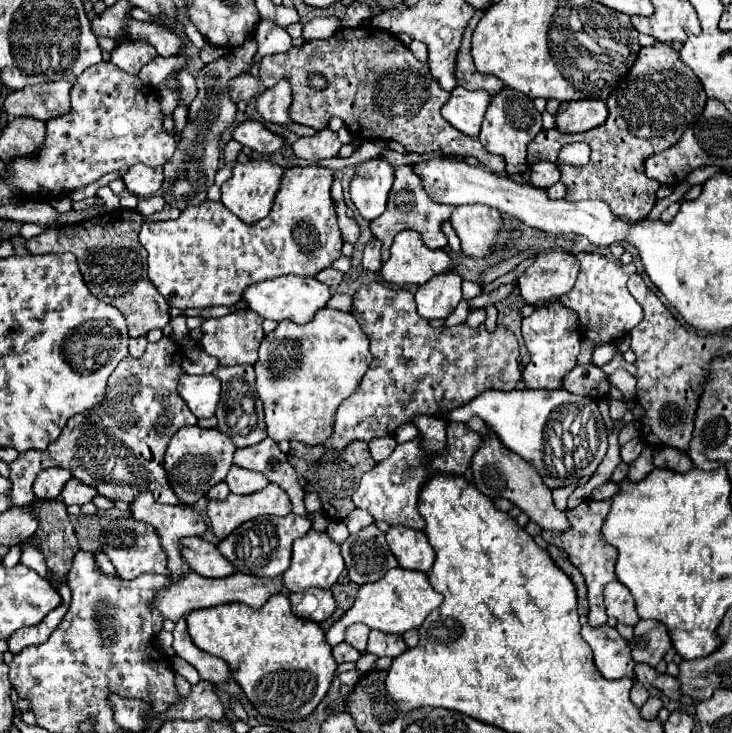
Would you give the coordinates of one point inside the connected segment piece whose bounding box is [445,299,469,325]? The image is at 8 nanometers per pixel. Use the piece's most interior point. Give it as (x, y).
(460, 314)

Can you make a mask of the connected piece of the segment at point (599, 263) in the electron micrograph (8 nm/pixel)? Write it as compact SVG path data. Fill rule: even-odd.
M577 253L575 257L581 265L581 271L575 287L561 297L561 303L579 315L579 329L583 335L579 363L591 363L593 345L609 343L627 335L643 319L643 309L627 289L627 279L635 273L633 263L621 265L599 253Z

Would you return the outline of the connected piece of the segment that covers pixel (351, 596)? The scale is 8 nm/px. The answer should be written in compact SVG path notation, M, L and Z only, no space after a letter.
M343 571L341 577L339 577L339 581L337 581L337 585L331 589L331 591L333 591L333 597L335 597L335 601L337 601L337 609L335 609L335 613L333 613L327 621L321 623L321 627L323 627L325 631L329 631L329 629L331 629L331 623L337 623L337 621L341 619L341 615L347 613L347 609L349 609L349 607L353 605L353 601L355 601L357 589L359 589L359 587L357 587L353 581L349 581L347 571Z

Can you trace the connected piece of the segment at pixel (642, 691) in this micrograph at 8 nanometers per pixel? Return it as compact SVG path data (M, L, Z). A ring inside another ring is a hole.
M635 683L633 689L631 689L631 701L633 701L633 705L637 709L641 709L641 705L647 701L647 697L649 697L649 691L641 683Z

